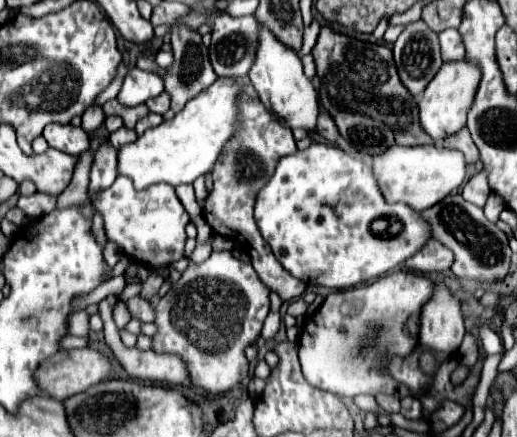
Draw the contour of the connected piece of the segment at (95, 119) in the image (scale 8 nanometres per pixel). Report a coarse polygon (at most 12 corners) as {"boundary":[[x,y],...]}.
{"boundary":[[87,107],[83,113],[83,129],[97,131],[105,115],[101,107]]}

